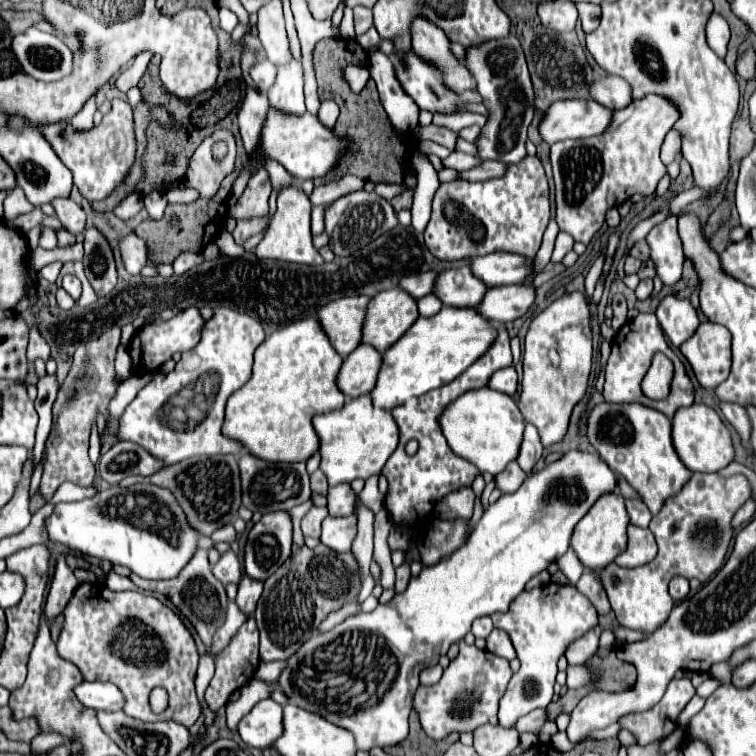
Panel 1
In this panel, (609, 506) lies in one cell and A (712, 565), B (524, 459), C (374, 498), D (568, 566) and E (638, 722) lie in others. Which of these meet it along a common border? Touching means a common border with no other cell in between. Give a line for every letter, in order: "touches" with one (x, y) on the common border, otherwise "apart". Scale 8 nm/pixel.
A: touches (606, 565)
B: apart
C: apart
D: touches (578, 558)
E: apart

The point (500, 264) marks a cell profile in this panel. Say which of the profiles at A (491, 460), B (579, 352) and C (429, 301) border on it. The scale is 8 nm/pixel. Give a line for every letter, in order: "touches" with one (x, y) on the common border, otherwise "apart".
A: apart
B: apart
C: apart

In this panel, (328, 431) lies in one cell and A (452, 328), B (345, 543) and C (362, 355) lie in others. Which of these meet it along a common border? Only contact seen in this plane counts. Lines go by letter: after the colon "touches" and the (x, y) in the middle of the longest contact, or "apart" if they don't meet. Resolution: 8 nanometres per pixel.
A: touches (375, 407)
B: apart
C: touches (357, 397)

